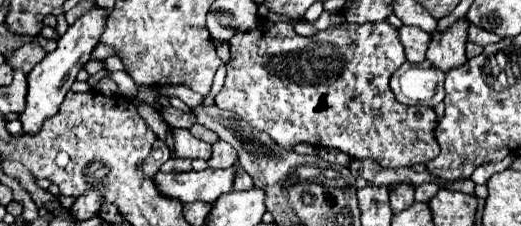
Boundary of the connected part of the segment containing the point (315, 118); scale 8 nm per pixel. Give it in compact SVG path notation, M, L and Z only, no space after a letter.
M263 17L261 27L257 25L245 33L233 35L229 39L229 47L231 47L231 61L227 63L225 85L223 85L221 93L215 97L215 103L219 109L227 109L231 113L237 113L253 129L265 131L279 147L293 149L297 143L311 143L315 147L335 147L353 159L375 159L385 169L401 169L401 167L411 167L415 163L429 163L433 157L437 157L439 145L433 137L433 129L435 129L435 121L437 121L435 111L431 107L421 107L421 105L415 105L415 107L401 105L399 101L395 101L393 91L389 89L389 77L403 65L403 61L407 61L407 59L403 59L403 45L401 45L399 33L393 25L389 25L385 21L381 21L377 25L373 25L373 23L369 23L369 25L339 23L339 25L333 25L331 29L317 31L313 37L301 37L293 31L293 25L289 21L269 21Z

